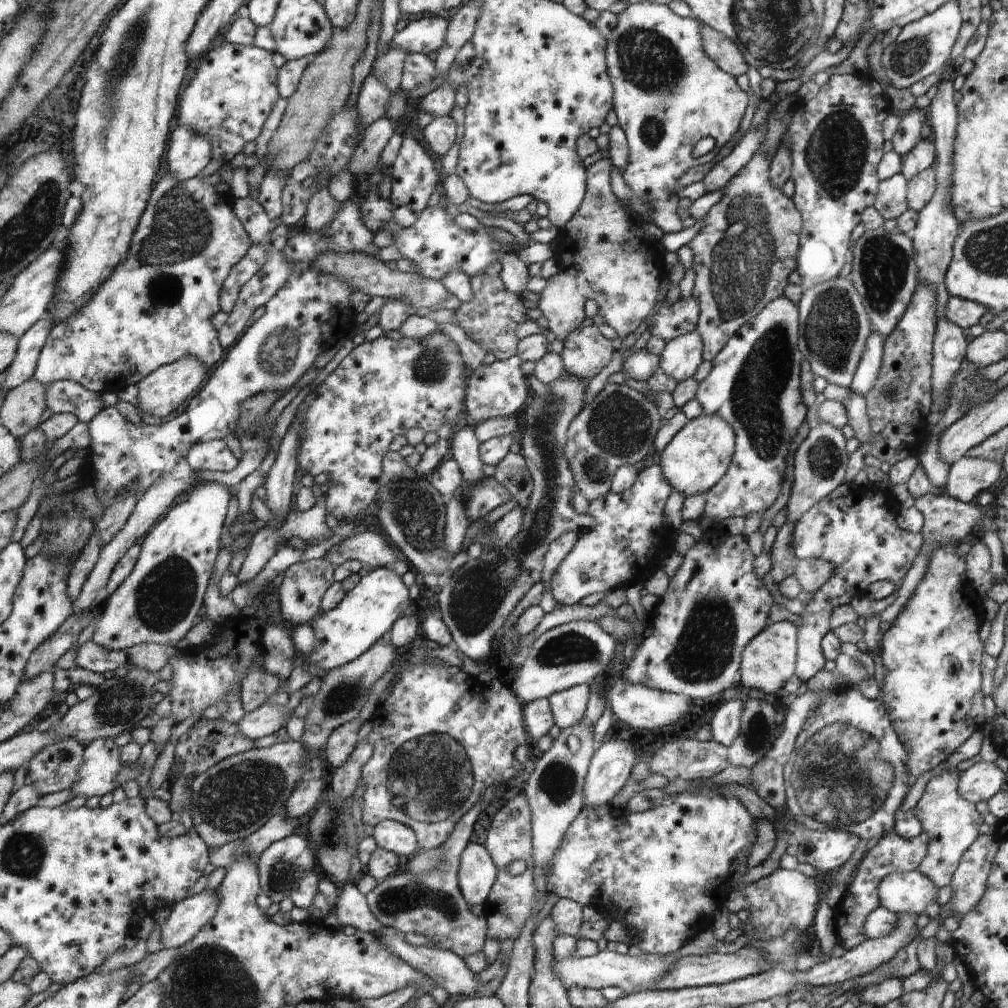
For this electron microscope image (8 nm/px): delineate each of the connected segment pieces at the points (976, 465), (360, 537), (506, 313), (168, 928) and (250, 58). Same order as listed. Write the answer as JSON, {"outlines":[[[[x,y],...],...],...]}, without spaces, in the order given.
{"outlines":[[[[962,457],[949,469],[944,493],[963,503],[970,503],[973,497],[992,488],[1000,478],[1002,470],[1003,463],[998,460]]],[[[366,531],[346,538],[328,550],[325,558],[334,566],[348,560],[358,560],[362,565],[376,569],[393,566],[399,560],[394,551],[398,551],[390,542],[376,532]]],[[[500,262],[491,266],[490,270],[484,275],[476,276],[470,280],[472,291],[474,292],[470,302],[462,302],[460,308],[456,311],[456,322],[462,330],[468,335],[470,340],[480,345],[480,348],[492,353],[496,360],[505,360],[516,355],[516,326],[526,318],[526,306],[522,304],[522,300],[508,292],[504,286],[500,273],[503,266]]],[[[218,890],[194,894],[171,908],[160,934],[162,949],[179,948],[194,939],[218,912]]],[[[227,43],[218,48],[212,48],[206,56],[198,60],[186,90],[183,90],[182,102],[178,106],[178,125],[192,128],[198,134],[206,136],[212,146],[212,159],[224,158],[234,162],[234,158],[238,158],[238,154],[242,154],[242,150],[245,150],[245,145],[256,141],[256,138],[260,136],[264,122],[268,120],[276,100],[281,97],[277,86],[278,76],[279,71],[274,65],[273,53],[261,47]]]]}

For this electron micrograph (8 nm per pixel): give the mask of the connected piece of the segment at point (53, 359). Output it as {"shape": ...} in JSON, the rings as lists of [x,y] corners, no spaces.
{"shape":[[[166,174],[160,182],[158,187],[154,188],[153,197],[150,198],[149,207],[145,210],[145,213],[141,217],[141,225],[137,227],[136,233],[133,235],[132,248],[129,250],[129,257],[125,262],[114,270],[112,277],[105,283],[105,285],[98,288],[97,293],[74,314],[70,316],[68,320],[64,322],[58,322],[54,325],[54,328],[50,330],[48,334],[48,340],[46,345],[40,352],[40,358],[38,358],[37,368],[33,378],[42,382],[44,385],[54,384],[54,382],[60,382],[62,380],[72,380],[79,383],[85,390],[99,393],[100,395],[112,392],[118,392],[124,387],[138,386],[138,384],[149,377],[151,373],[161,369],[164,365],[170,365],[180,358],[186,356],[194,356],[196,360],[200,360],[202,364],[206,364],[206,368],[214,368],[218,364],[218,360],[222,358],[224,350],[222,346],[218,344],[218,338],[208,338],[208,336],[216,336],[214,334],[214,328],[210,324],[210,314],[216,314],[220,308],[218,308],[218,294],[220,294],[224,280],[228,277],[228,274],[232,271],[232,268],[246,256],[250,249],[250,237],[245,230],[245,224],[238,219],[238,216],[234,214],[234,197],[231,192],[228,194],[219,195],[214,190],[214,185],[208,184],[204,181],[209,175],[198,174],[194,178],[189,180],[176,180],[172,178],[172,174]]]}

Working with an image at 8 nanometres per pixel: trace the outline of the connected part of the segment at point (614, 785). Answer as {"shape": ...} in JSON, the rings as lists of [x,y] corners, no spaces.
{"shape":[[[616,735],[594,752],[584,780],[583,808],[611,803],[629,779],[637,754],[624,738]]]}

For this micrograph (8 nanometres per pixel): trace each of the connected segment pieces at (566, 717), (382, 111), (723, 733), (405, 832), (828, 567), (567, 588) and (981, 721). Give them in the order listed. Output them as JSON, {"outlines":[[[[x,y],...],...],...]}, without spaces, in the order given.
{"outlines":[[[[589,684],[572,686],[548,699],[555,724],[560,727],[560,730],[583,720],[588,700],[590,700]]],[[[368,74],[356,102],[356,108],[362,120],[362,129],[385,117],[391,95],[388,88],[374,74]]],[[[732,700],[720,706],[710,722],[712,741],[728,748],[741,734],[740,716],[742,715],[743,701]]],[[[392,820],[374,826],[374,840],[379,848],[399,856],[412,856],[418,849],[418,838],[412,828]]],[[[798,559],[793,576],[798,580],[802,591],[814,594],[820,590],[822,584],[834,574],[834,566],[822,560]]],[[[650,466],[637,475],[636,482],[624,492],[609,492],[601,498],[592,500],[588,506],[587,515],[596,520],[591,528],[578,528],[578,539],[574,547],[564,560],[554,576],[552,576],[552,597],[558,604],[565,606],[579,604],[580,600],[594,592],[606,594],[608,590],[626,590],[627,586],[646,582],[658,572],[663,570],[662,561],[676,552],[675,546],[678,538],[676,530],[666,523],[666,506],[670,506],[670,498],[674,498],[674,488],[666,478],[660,466]]],[[[942,542],[932,550],[922,582],[891,628],[883,634],[881,645],[884,678],[879,698],[897,737],[904,738],[902,744],[908,756],[906,770],[910,776],[914,776],[914,783],[938,764],[948,762],[956,749],[974,732],[982,730],[986,722],[981,670],[985,649],[979,636],[979,629],[986,618],[982,599],[968,583],[964,558],[956,555],[955,546],[952,542]]]]}

